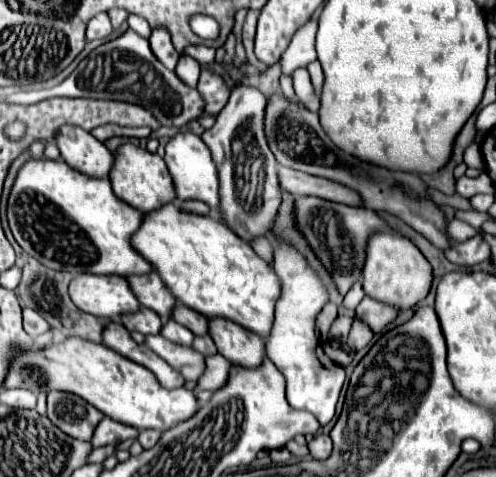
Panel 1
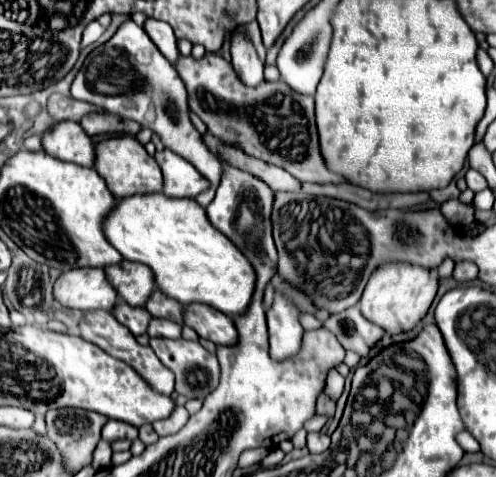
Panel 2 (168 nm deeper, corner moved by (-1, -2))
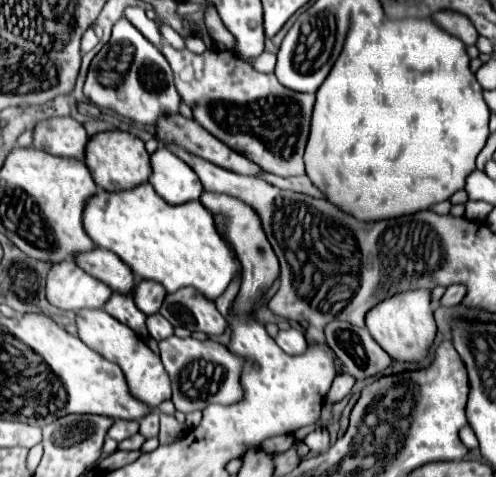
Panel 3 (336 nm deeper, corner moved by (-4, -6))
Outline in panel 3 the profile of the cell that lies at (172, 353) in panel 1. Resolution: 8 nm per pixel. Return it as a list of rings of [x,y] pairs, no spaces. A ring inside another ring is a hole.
[[[172,335],[160,341],[160,359],[172,381],[172,403],[176,411],[182,411],[182,413],[202,411],[204,407],[212,403],[232,405],[232,403],[242,401],[244,397],[244,389],[240,385],[244,359],[228,351],[226,345],[214,339],[198,341],[194,337],[182,339],[182,337]]]

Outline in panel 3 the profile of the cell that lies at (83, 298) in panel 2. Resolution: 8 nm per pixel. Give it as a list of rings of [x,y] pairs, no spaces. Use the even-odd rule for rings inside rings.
[[[74,261],[54,263],[46,279],[46,299],[58,309],[80,311],[100,309],[110,299],[112,289],[82,271]]]

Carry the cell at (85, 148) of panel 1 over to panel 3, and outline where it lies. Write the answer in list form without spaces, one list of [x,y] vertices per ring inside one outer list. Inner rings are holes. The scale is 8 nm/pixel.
[[[72,117],[42,119],[34,127],[34,147],[50,155],[84,161],[86,143],[88,135],[84,127]]]

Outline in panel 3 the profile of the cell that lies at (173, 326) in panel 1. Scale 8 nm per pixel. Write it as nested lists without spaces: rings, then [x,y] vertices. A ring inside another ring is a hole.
[[[160,313],[148,317],[148,331],[150,331],[150,335],[152,335],[156,341],[162,341],[162,339],[166,339],[166,337],[170,337],[170,335],[174,333],[170,321],[166,321]]]

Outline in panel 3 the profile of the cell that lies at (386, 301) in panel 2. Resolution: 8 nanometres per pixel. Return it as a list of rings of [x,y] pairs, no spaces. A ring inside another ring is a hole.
[[[406,291],[386,299],[366,315],[366,327],[376,343],[396,361],[422,361],[436,339],[436,323],[430,309],[430,291]]]

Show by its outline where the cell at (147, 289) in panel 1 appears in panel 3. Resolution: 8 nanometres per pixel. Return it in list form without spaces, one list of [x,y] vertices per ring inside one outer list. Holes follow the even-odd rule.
[[[96,247],[92,251],[78,253],[78,255],[74,255],[74,261],[80,269],[84,269],[88,275],[108,283],[108,287],[112,287],[114,291],[130,293],[136,285],[130,267],[124,265],[124,261],[120,261],[108,249]]]

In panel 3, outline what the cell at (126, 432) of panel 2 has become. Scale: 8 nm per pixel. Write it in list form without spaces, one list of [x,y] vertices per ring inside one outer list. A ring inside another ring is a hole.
[[[116,419],[114,425],[108,431],[108,437],[116,439],[116,441],[124,441],[132,435],[138,433],[138,421],[126,421],[126,419]]]

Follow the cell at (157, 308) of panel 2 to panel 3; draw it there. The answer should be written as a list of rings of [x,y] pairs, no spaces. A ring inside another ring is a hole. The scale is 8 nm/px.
[[[148,279],[136,283],[136,287],[134,287],[134,291],[132,291],[132,297],[134,297],[136,307],[138,307],[140,311],[144,311],[146,315],[158,313],[164,295],[166,295],[164,287],[160,287],[160,283],[148,281]]]

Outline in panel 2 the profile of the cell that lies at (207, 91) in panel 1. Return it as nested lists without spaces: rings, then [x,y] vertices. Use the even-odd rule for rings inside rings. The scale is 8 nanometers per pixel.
[[[205,55],[201,61],[179,57],[177,71],[189,93],[189,107],[207,125],[209,133],[219,139],[237,139],[249,155],[273,163],[293,177],[307,183],[349,183],[345,177],[329,171],[321,151],[315,125],[315,101],[297,95],[287,83],[263,81],[261,87],[249,89],[237,79],[231,63],[219,55]]]

